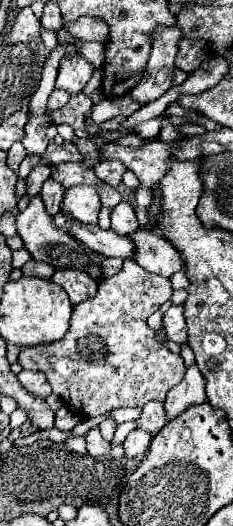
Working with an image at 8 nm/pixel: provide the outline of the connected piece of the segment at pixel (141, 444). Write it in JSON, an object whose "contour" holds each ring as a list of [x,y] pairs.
{"contour":[[[134,429],[134,431],[126,437],[126,441],[122,443],[122,447],[124,447],[124,451],[126,451],[126,457],[138,457],[138,455],[146,453],[146,449],[148,449],[148,445],[150,445],[150,439],[152,439],[152,435],[150,435],[148,431]]]}

